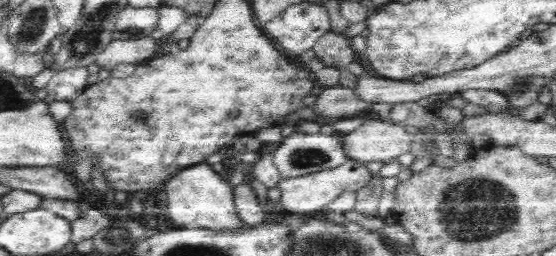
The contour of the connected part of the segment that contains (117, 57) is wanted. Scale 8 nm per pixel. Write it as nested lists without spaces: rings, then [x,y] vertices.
[[[151,36],[136,40],[111,40],[109,45],[96,55],[94,63],[101,69],[113,70],[119,63],[143,64],[157,55],[159,46]]]

